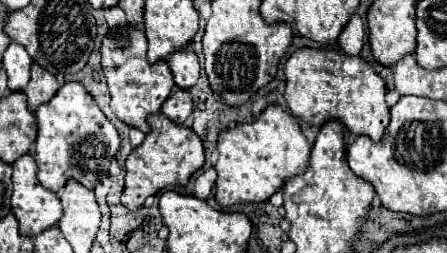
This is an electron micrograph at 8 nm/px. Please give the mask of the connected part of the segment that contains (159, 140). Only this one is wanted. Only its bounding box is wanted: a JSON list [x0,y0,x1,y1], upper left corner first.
[121,114,203,212]

